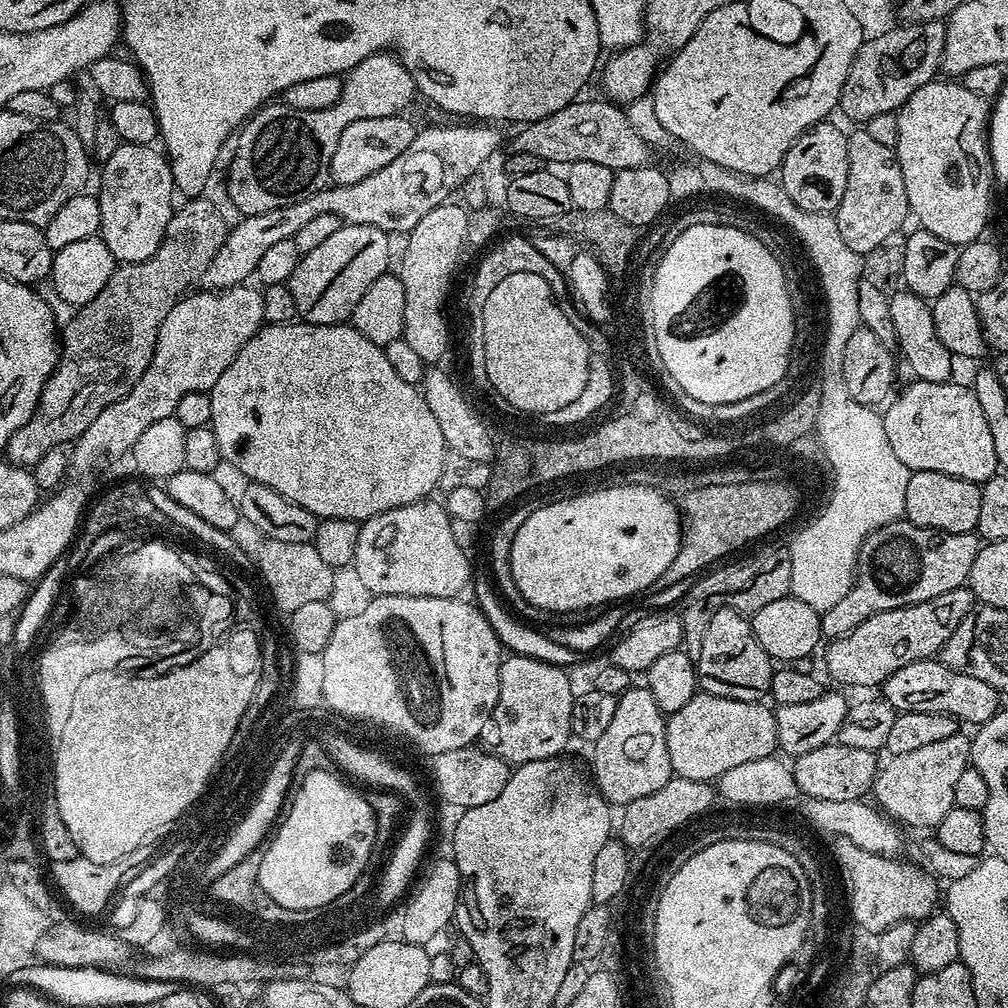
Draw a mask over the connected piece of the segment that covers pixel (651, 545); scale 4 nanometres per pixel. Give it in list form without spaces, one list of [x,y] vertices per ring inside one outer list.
[[[644,484],[616,485],[613,488],[594,490],[593,493],[582,494],[581,496],[568,497],[565,500],[556,500],[553,504],[542,506],[529,515],[526,522],[519,527],[514,536],[513,549],[510,550],[510,570],[513,571],[514,582],[517,583],[517,590],[524,596],[529,605],[541,608],[544,612],[580,612],[583,608],[596,608],[611,605],[613,602],[624,602],[627,596],[635,592],[644,592],[651,589],[662,574],[674,562],[674,558],[680,549],[682,539],[682,512],[663,496],[664,492],[659,487],[652,487]]]

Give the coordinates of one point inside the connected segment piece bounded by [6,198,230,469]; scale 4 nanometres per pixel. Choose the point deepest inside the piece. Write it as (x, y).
(106, 347)

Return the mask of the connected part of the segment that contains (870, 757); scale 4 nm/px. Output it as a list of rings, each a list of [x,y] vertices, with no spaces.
[[[833,742],[826,746],[818,746],[818,750],[810,750],[810,754],[795,757],[791,765],[796,785],[807,798],[818,798],[830,802],[846,802],[858,800],[873,791],[878,771],[876,752],[870,750],[854,750],[850,746],[842,746]]]

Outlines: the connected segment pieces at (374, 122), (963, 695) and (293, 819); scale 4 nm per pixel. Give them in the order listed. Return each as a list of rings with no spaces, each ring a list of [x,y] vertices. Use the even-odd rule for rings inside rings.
[[[407,115],[387,116],[386,118],[362,118],[362,122],[350,122],[346,130],[342,130],[342,138],[338,138],[338,146],[334,150],[334,158],[330,158],[328,171],[332,184],[353,184],[362,182],[362,178],[370,178],[382,166],[390,166],[410,142],[414,142],[418,128],[408,121]]]
[[[929,658],[910,662],[910,666],[894,670],[894,674],[890,674],[890,678],[884,680],[882,699],[896,709],[897,713],[946,714],[953,716],[957,722],[964,723],[965,720],[966,723],[972,724],[971,726],[979,726],[996,715],[1001,707],[1002,696],[986,682],[970,678],[970,674],[950,670],[938,658]]]
[[[319,766],[313,767],[312,772],[304,776],[304,788],[295,789],[296,804],[287,805],[286,818],[279,821],[274,835],[267,841],[262,867],[258,870],[258,882],[259,891],[263,895],[265,892],[273,905],[294,911],[323,906],[325,902],[332,901],[332,896],[337,896],[343,888],[350,888],[357,877],[359,864],[364,864],[364,857],[374,854],[377,842],[373,805],[368,805],[347,784],[347,779],[340,779],[337,774],[324,776],[324,771]]]

